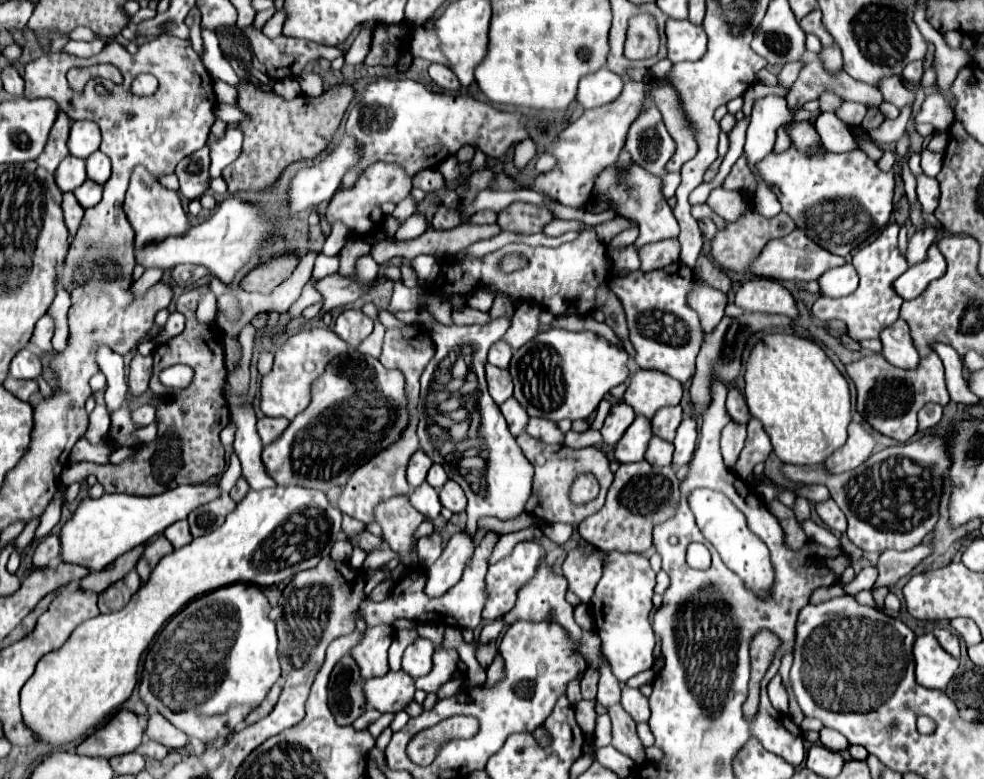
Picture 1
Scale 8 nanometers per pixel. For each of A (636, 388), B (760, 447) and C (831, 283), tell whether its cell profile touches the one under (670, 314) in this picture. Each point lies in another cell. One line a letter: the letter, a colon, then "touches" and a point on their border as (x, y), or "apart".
A: touches (663, 372)
B: apart
C: apart

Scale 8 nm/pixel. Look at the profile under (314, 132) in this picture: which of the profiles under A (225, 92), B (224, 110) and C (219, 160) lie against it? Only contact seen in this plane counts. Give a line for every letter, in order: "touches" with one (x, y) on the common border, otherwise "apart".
A: touches (237, 96)
B: touches (242, 112)
C: touches (241, 149)

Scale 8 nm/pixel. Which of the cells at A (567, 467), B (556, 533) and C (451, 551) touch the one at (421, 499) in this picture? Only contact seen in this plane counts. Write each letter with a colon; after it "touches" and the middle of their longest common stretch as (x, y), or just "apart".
A: apart
B: apart
C: apart

